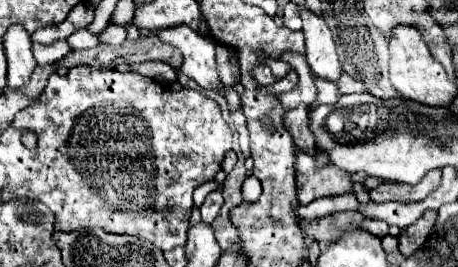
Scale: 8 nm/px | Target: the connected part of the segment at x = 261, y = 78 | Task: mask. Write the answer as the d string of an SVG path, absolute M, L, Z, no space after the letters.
M266 64L256 66L256 68L252 70L252 78L254 78L258 84L262 84L262 86L268 86L268 84L274 84L274 82L276 82L274 74L270 72L270 68L268 68Z

